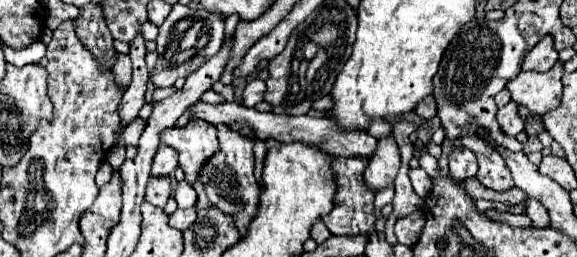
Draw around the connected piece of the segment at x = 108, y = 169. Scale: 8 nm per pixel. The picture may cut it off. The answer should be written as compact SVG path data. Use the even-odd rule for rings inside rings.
M107 161L103 162L95 177L95 182L97 186L100 188L103 185L105 185L107 182L109 182L112 173L113 169L110 163Z

